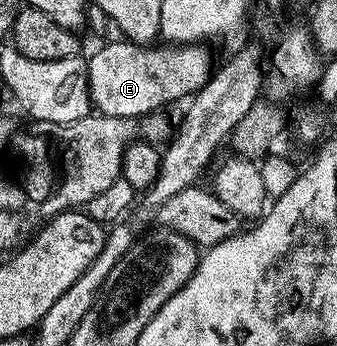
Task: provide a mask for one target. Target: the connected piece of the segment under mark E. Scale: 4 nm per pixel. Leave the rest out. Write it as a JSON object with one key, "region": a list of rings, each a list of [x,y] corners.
{"region":[[[119,38],[87,57],[88,93],[99,115],[136,120],[151,116],[163,104],[187,101],[203,90],[214,71],[212,56],[203,43],[175,46],[139,46]]]}

